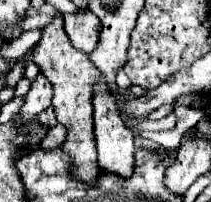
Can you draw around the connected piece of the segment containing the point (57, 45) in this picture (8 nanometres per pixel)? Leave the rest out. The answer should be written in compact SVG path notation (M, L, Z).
M54 18L48 26L42 28L42 38L32 50L32 60L38 64L38 68L54 86L52 106L56 110L58 122L64 124L68 130L62 148L72 156L72 172L76 174L76 178L84 178L92 182L92 178L96 178L96 172L98 172L96 140L92 136L92 82L100 72L88 58L88 54L76 50L70 44L62 28L62 18Z

